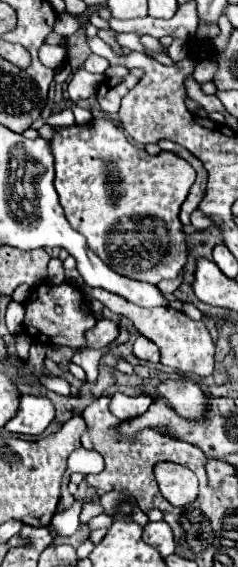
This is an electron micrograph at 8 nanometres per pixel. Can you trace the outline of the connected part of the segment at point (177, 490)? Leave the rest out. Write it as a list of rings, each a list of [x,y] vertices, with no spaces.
[[[162,462],[156,466],[156,480],[160,484],[162,496],[172,506],[186,506],[194,502],[198,496],[198,480],[196,476],[172,462]]]

